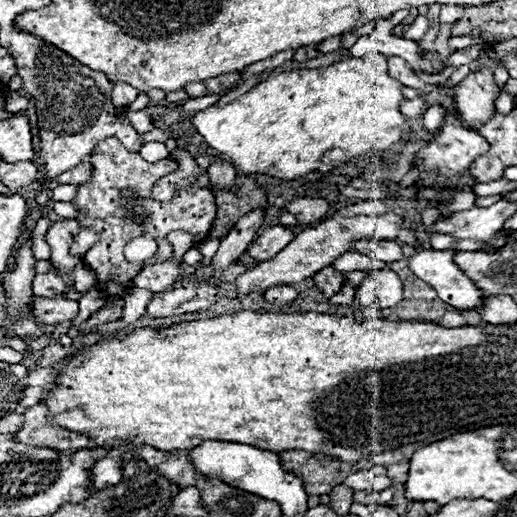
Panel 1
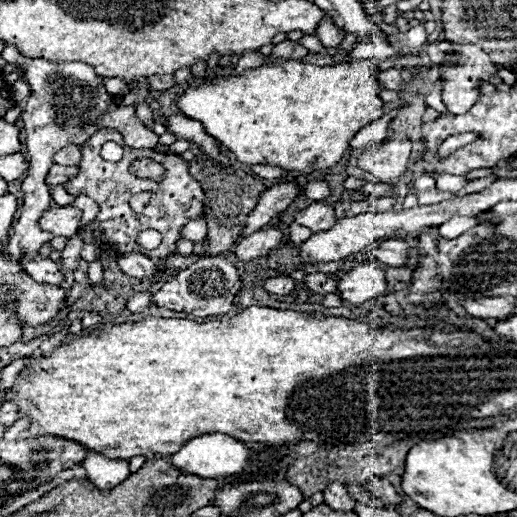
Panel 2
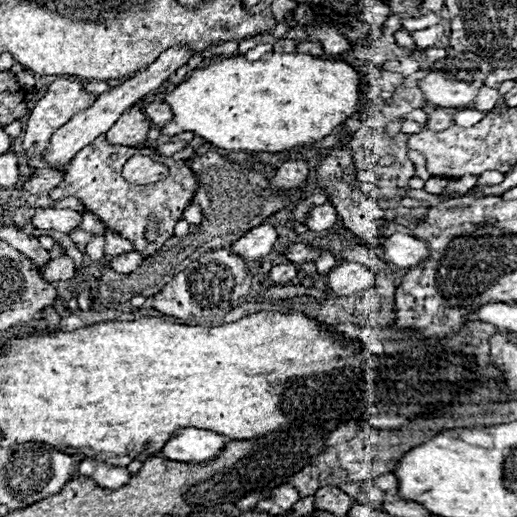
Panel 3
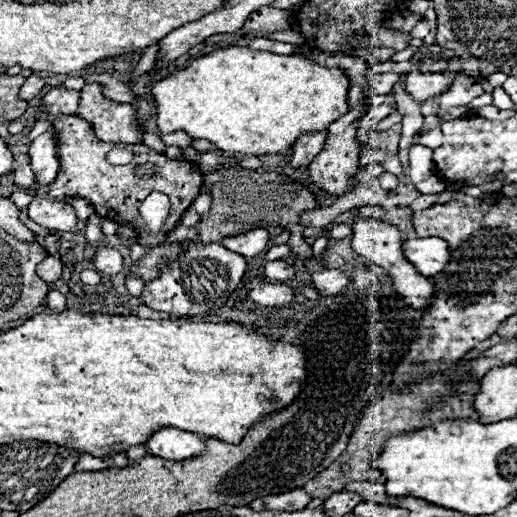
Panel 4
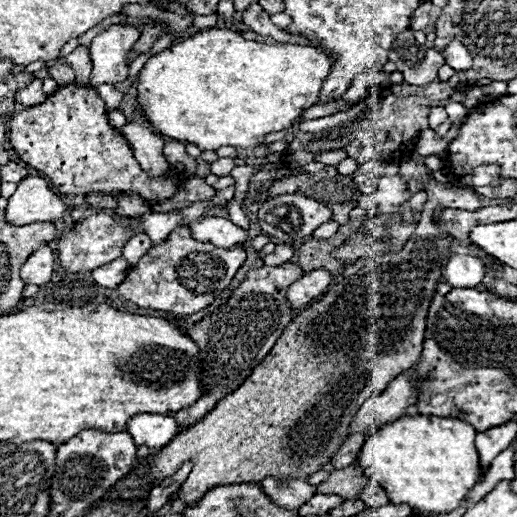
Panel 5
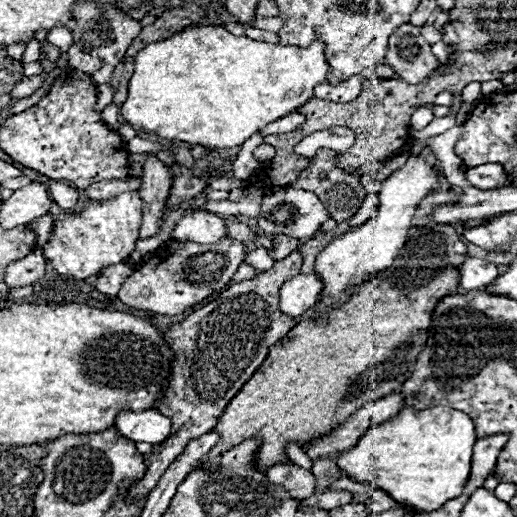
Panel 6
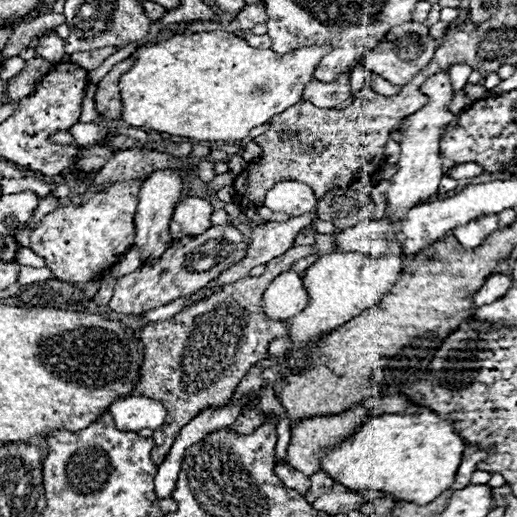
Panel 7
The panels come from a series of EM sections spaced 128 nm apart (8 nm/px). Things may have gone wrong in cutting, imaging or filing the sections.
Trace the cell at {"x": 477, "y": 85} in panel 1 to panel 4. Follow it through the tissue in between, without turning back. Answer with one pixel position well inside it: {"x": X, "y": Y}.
{"x": 424, "y": 86}

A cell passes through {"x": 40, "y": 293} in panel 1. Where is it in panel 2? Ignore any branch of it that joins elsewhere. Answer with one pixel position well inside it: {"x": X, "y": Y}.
{"x": 44, "y": 271}

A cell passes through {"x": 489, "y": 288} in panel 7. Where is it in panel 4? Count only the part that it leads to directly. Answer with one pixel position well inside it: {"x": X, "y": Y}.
{"x": 429, "y": 256}

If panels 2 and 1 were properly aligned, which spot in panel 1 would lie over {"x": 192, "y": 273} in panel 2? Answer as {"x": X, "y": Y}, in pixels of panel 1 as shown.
{"x": 189, "y": 274}

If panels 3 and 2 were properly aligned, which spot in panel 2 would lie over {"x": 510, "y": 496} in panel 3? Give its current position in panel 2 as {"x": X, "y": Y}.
{"x": 501, "y": 488}

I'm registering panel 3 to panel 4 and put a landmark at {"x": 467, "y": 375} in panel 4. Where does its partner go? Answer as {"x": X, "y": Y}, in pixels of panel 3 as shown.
{"x": 464, "y": 375}

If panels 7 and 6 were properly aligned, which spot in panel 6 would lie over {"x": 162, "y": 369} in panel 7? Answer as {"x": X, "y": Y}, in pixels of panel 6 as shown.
{"x": 170, "y": 373}

